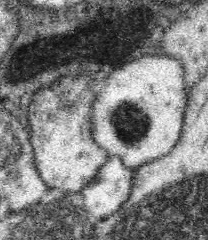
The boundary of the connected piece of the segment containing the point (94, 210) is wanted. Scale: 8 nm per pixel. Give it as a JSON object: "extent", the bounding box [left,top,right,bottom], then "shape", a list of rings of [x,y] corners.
{"extent":[65,157,132,221],"shape":[[[108,157],[96,175],[81,191],[65,197],[92,221],[114,213],[129,196],[132,169],[127,169],[116,157]]]}

